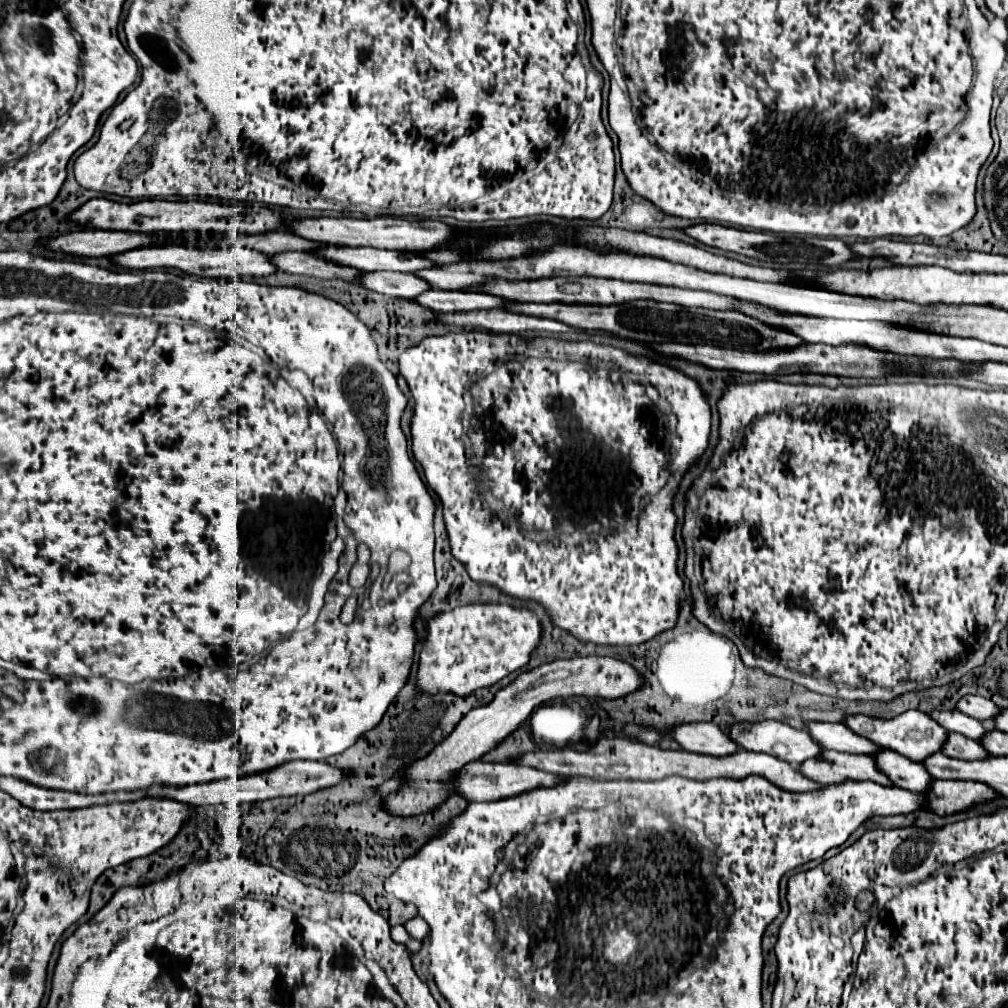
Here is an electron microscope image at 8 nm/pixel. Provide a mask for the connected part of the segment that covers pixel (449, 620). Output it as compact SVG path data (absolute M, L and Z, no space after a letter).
M470 603L452 611L436 613L426 621L426 645L420 649L416 691L426 695L454 693L468 697L476 689L490 687L528 665L532 651L540 645L542 623L526 607L506 603Z

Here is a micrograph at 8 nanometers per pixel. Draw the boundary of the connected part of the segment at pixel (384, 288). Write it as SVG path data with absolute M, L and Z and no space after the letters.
M364 273L358 281L362 287L392 295L392 297L406 297L406 299L416 299L424 291L430 291L432 285L424 283L424 279L416 279L416 275L410 273Z

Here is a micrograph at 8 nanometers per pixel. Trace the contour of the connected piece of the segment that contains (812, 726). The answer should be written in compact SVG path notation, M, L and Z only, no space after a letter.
M808 723L810 735L826 749L834 751L846 751L846 753L864 753L864 755L876 755L884 747L864 739L862 735L852 733L842 723Z

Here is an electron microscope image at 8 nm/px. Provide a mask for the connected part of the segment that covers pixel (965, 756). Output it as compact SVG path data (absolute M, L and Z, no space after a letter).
M960 733L948 735L948 739L942 747L942 753L948 757L954 757L954 759L962 759L962 761L980 761L980 759L990 757L990 753L978 741L968 739Z

